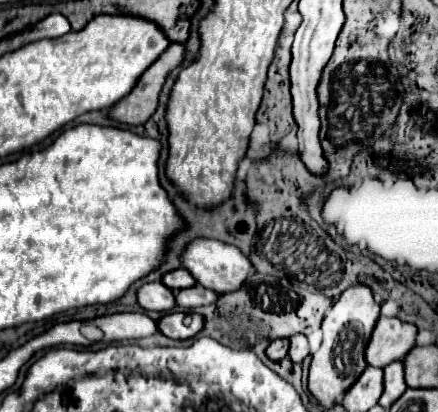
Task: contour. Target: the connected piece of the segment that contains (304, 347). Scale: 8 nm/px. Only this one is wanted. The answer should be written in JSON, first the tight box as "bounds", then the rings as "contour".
{"bounds":[288,335,310,363],"contour":[[[292,335],[290,337],[290,351],[288,351],[288,357],[294,361],[294,363],[302,363],[302,359],[310,353],[310,345],[308,345],[308,339],[306,335]]]}

